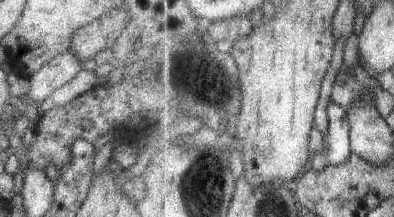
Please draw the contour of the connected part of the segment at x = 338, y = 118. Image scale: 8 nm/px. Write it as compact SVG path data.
M328 102L327 107L329 115L329 132L328 132L328 159L330 165L344 165L352 157L352 125L350 125L350 115L344 107L336 103Z

